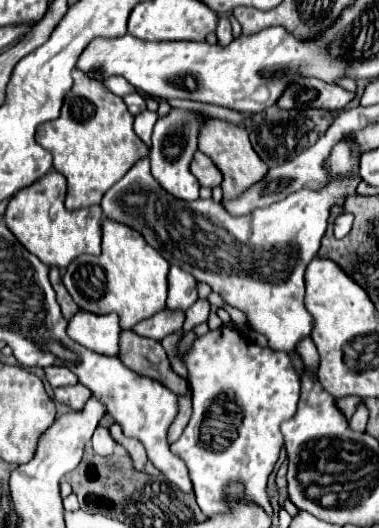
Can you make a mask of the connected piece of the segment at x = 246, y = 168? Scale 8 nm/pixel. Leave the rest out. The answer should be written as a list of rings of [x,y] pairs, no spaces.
[[[205,118],[199,128],[199,150],[205,152],[221,170],[221,188],[225,196],[235,196],[235,192],[243,192],[243,188],[249,188],[251,184],[255,184],[255,180],[261,180],[267,174],[267,164],[263,164],[263,160],[259,160],[259,156],[251,148],[247,130],[243,126],[217,118]]]

